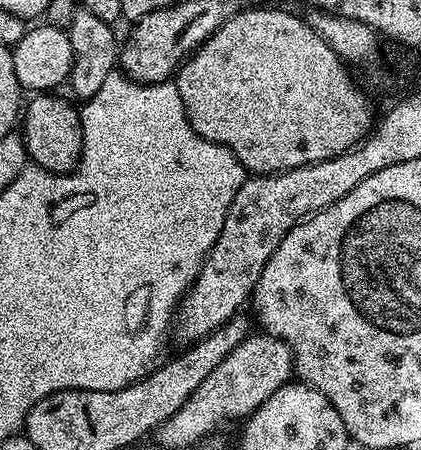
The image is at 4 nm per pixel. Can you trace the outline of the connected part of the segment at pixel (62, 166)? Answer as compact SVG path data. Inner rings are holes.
M35 94L28 104L26 101L21 116L21 135L34 167L44 168L46 172L64 173L72 171L83 155L83 123L79 117L80 109L66 95L55 95L59 94Z

